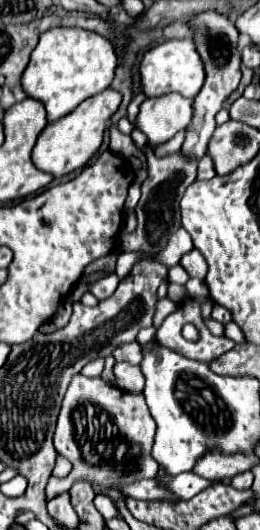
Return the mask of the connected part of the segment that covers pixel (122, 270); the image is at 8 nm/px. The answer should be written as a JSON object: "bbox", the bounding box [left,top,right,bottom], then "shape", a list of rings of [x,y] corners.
{"bbox":[116,252,148,279],"shape":[[[122,252],[118,261],[116,261],[116,275],[120,279],[128,275],[128,271],[132,269],[132,265],[136,265],[136,262],[144,257],[148,256],[143,252]]]}

